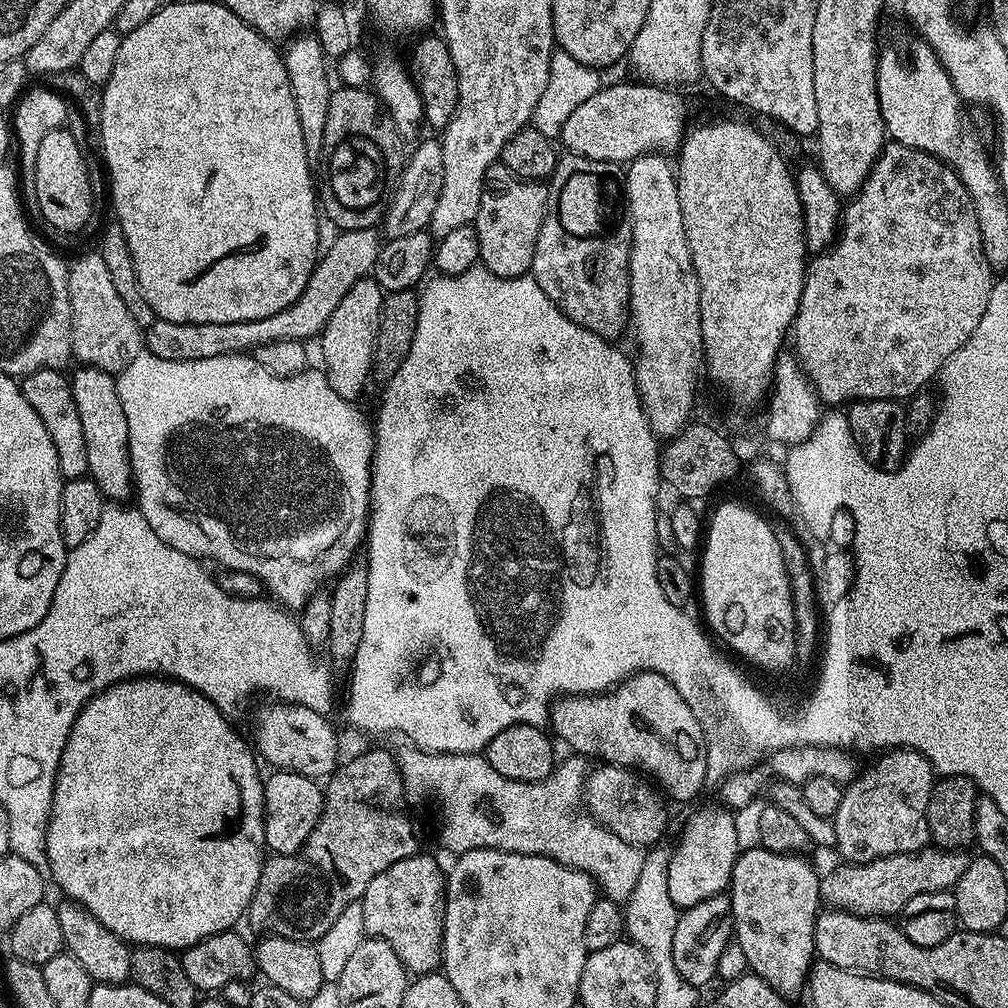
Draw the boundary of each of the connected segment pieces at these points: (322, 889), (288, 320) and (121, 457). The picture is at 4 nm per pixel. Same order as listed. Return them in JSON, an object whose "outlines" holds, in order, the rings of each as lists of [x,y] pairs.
{"outlines":[[[[372,748],[347,760],[327,777],[324,809],[306,843],[289,856],[265,859],[246,913],[260,934],[318,942],[346,906],[361,900],[366,886],[386,866],[421,851],[416,824],[404,801],[404,776],[397,757],[384,748]]],[[[376,228],[341,231],[340,237],[329,248],[327,245],[317,259],[316,269],[310,274],[310,282],[306,282],[306,290],[286,310],[270,318],[258,318],[250,322],[183,324],[156,319],[144,332],[147,351],[151,355],[167,360],[197,360],[248,354],[257,346],[270,342],[283,340],[308,342],[311,336],[312,339],[319,337],[326,322],[330,322],[330,314],[334,314],[338,302],[346,298],[346,290],[350,290],[354,282],[367,277],[375,269],[376,259],[382,247],[382,239],[380,240],[378,233]]],[[[77,367],[76,373],[71,373],[74,406],[78,406],[78,418],[82,421],[82,434],[86,434],[86,462],[88,476],[100,487],[100,491],[112,502],[124,502],[133,495],[132,463],[130,462],[130,446],[128,445],[128,431],[126,430],[126,414],[122,410],[122,402],[118,398],[116,376],[106,370]]]]}

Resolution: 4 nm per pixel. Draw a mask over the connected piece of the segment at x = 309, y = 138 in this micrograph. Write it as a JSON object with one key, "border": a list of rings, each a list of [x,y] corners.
{"border":[[[314,34],[297,35],[287,41],[286,47],[282,55],[286,74],[290,78],[290,90],[294,94],[294,110],[298,110],[298,122],[302,126],[302,142],[306,142],[306,154],[309,161],[316,162],[322,156],[326,114],[330,114],[330,98],[334,91],[334,84],[330,79],[330,68],[329,65],[328,68],[324,65],[326,63],[324,51]]]}

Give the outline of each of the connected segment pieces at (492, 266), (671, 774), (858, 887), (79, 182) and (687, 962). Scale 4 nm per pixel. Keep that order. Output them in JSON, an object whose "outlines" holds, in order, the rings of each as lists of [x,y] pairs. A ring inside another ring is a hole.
{"outlines":[[[[495,163],[484,179],[482,202],[474,221],[480,247],[479,263],[502,278],[514,279],[532,271],[534,246],[542,230],[544,216],[548,213],[550,188],[538,180],[518,178],[502,163]]],[[[635,672],[611,691],[591,696],[561,695],[551,705],[550,728],[572,747],[569,749],[573,753],[585,758],[597,756],[600,762],[618,764],[621,768],[639,770],[641,773],[649,772],[653,776],[651,779],[676,800],[694,799],[703,790],[704,780],[709,779],[708,742],[704,738],[704,728],[690,706],[686,706],[682,694],[674,690],[674,686],[661,672]]],[[[929,846],[921,852],[894,854],[865,864],[840,862],[837,868],[821,875],[820,898],[832,910],[853,912],[855,916],[896,918],[906,902],[910,902],[910,898],[918,898],[918,894],[955,889],[958,878],[966,872],[969,859],[969,853],[964,850]]],[[[67,127],[50,130],[46,139],[38,145],[38,162],[34,166],[34,186],[38,194],[38,215],[52,228],[60,232],[76,232],[88,224],[92,216],[92,180],[88,177],[88,164],[76,136]]],[[[721,894],[706,898],[706,902],[698,902],[698,906],[685,908],[680,912],[672,931],[672,961],[686,983],[703,986],[714,980],[719,956],[734,936],[732,921],[729,919],[731,910],[731,900],[727,895]]]]}

